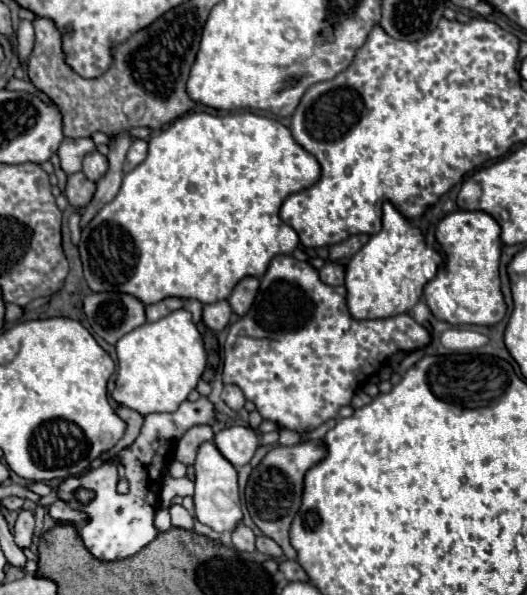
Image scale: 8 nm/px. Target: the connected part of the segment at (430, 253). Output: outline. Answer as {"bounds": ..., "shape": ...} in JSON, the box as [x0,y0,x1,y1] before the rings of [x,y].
{"bounds":[345,201,441,319],"shape":[[[389,201],[383,203],[383,229],[373,235],[347,265],[345,287],[351,315],[355,319],[379,319],[411,311],[429,281],[425,271],[437,271],[439,263],[441,255],[427,247],[421,229],[403,217]]]}

